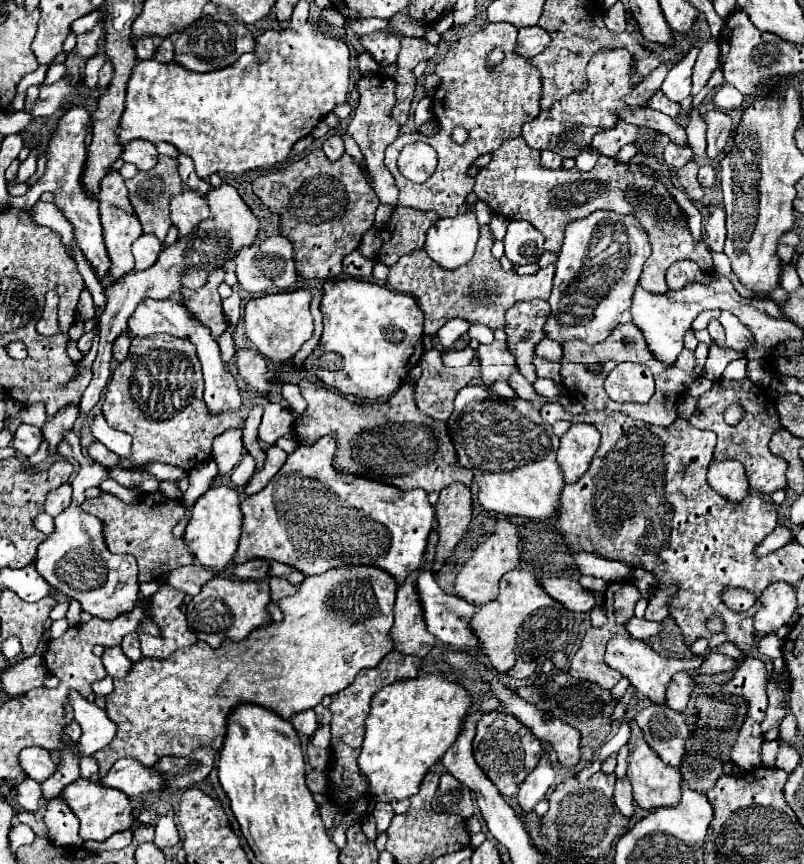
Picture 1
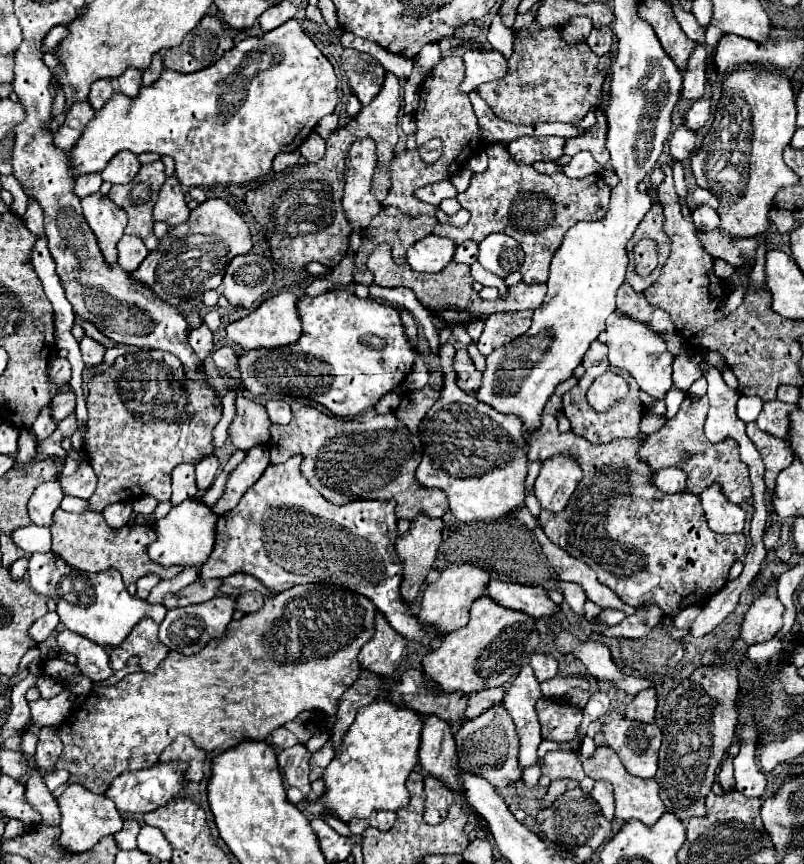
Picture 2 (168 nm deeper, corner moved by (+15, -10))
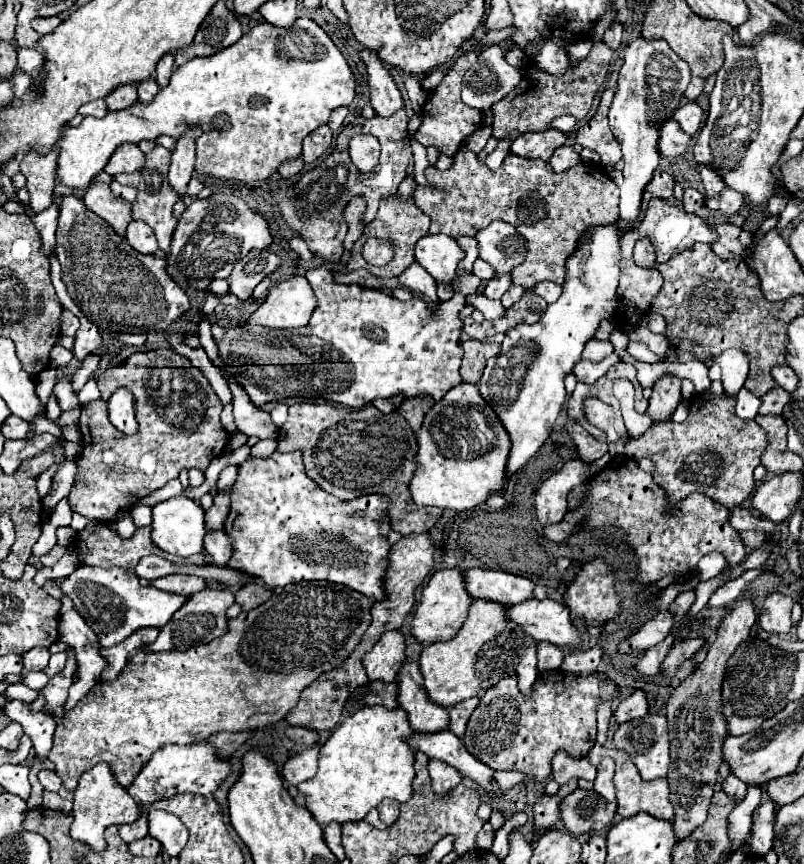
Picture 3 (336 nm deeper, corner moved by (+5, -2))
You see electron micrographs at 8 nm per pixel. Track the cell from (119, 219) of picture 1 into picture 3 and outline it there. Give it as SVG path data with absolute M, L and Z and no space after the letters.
M94 183L84 195L84 203L90 211L110 223L120 237L126 235L126 227L132 221L132 203L114 197L106 183Z

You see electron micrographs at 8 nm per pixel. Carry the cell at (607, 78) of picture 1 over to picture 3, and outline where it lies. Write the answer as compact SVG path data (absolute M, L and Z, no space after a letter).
M548 129L540 133L522 133L514 143L510 145L510 151L528 159L544 159L548 161L552 153L566 143L566 133L558 129Z

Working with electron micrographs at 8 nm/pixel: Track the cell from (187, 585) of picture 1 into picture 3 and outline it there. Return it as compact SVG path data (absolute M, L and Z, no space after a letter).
M292 451L292 453L274 453L270 455L268 459L252 459L248 457L242 465L240 465L240 471L238 471L238 479L234 483L234 489L232 489L232 509L224 521L224 531L226 535L230 537L232 541L232 557L228 561L228 567L230 569L238 569L238 571L244 571L252 577L258 577L262 579L268 587L284 587L288 583L300 583L300 581L314 581L314 579L322 579L322 581L332 581L332 583L342 583L346 587L352 587L364 595L368 595L370 599L374 601L384 601L386 599L386 591L384 591L384 577L386 577L386 571L388 571L388 549L390 549L390 543L388 543L388 533L390 533L390 525L386 525L386 515L388 515L388 505L390 505L390 499L386 495L362 495L354 501L342 501L342 499L336 499L334 495L326 493L322 487L318 487L304 471L304 463L302 463L302 453L300 451Z

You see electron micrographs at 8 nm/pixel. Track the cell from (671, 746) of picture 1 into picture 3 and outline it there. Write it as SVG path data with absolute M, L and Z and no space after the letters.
M646 715L622 723L614 733L614 745L626 751L642 779L666 777L670 765L668 723L664 715Z

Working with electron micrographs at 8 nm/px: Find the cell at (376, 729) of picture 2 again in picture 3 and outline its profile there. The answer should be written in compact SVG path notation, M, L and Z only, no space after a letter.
M364 705L342 721L322 745L318 773L298 785L298 791L306 795L306 807L314 819L320 825L330 821L362 821L382 799L408 801L414 793L414 751L406 743L412 733L408 713L402 709L390 711L382 705Z

